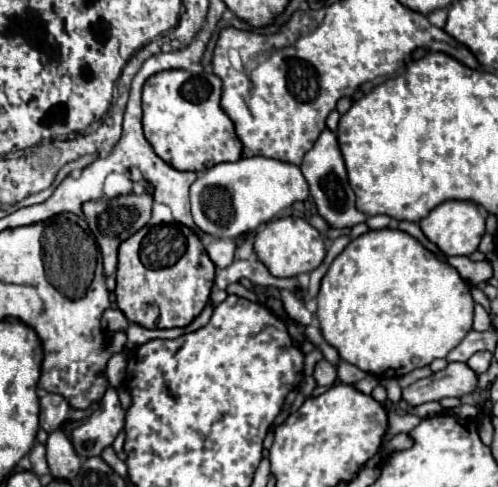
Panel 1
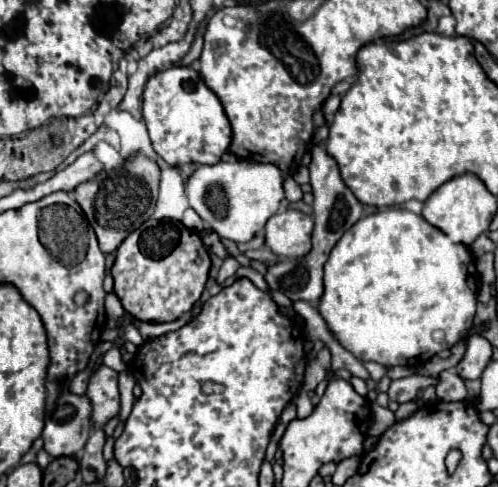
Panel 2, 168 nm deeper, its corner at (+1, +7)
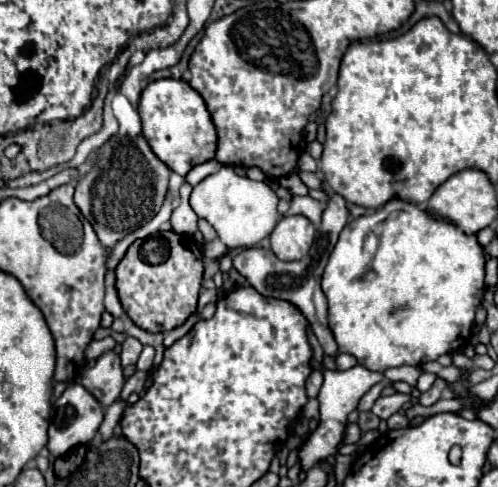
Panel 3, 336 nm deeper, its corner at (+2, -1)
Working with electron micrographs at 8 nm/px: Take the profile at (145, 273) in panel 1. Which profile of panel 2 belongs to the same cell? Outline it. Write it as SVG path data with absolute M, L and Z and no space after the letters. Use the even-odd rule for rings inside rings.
M163 220L147 230L131 232L123 244L117 248L117 258L111 268L115 280L115 294L121 300L125 312L143 322L173 322L191 312L193 304L201 298L207 276L209 276L209 254L197 232L185 228L181 222Z

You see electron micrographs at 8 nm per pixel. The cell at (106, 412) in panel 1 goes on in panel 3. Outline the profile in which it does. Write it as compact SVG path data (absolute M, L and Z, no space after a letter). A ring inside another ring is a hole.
M106 352L96 360L92 368L86 368L82 372L78 382L102 404L102 408L108 408L112 400L118 400L120 390L126 382L120 368L120 356L116 352Z

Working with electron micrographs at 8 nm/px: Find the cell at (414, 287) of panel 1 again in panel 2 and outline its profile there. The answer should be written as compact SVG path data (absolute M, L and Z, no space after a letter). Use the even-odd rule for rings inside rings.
M387 208L387 210L381 210L381 212L375 212L375 214L369 214L361 220L357 220L341 238L339 242L335 244L335 248L331 250L329 254L329 260L325 264L325 292L319 300L319 314L325 318L329 330L333 332L333 336L339 340L339 344L349 350L357 360L361 362L379 362L383 366L397 366L397 364L403 364L403 366L421 366L425 364L429 358L433 358L437 352L441 350L447 350L451 346L455 346L459 342L459 338L463 340L471 328L473 328L473 318L475 318L475 308L477 308L477 290L479 290L479 272L475 268L475 256L471 254L469 246L465 244L455 244L451 242L439 228L431 226L423 216L419 214L413 214L405 208ZM441 330L443 332L443 340L435 340L433 338L433 332Z

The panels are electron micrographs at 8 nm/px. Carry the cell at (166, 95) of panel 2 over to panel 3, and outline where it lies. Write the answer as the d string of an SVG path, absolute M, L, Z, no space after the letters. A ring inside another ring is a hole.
M174 78L150 82L141 93L138 110L142 134L152 152L156 152L156 156L176 174L186 176L192 166L216 158L216 126L212 124L212 116L208 116L202 96L188 82Z

